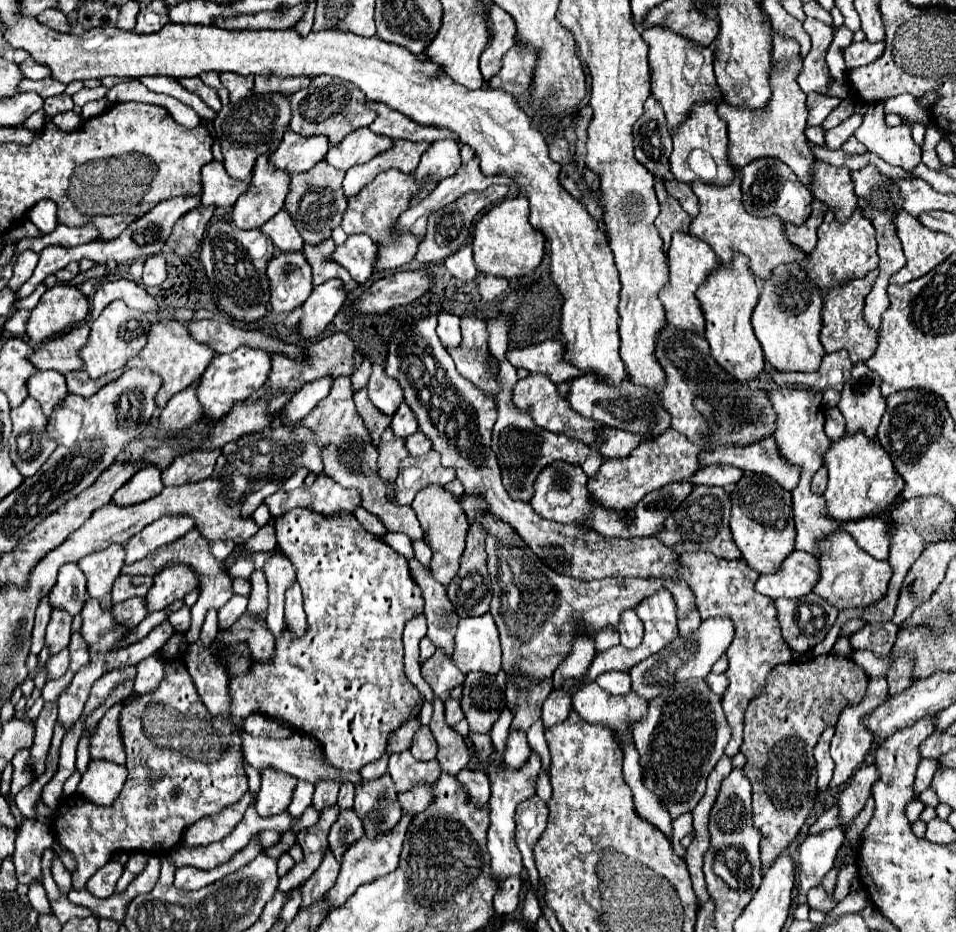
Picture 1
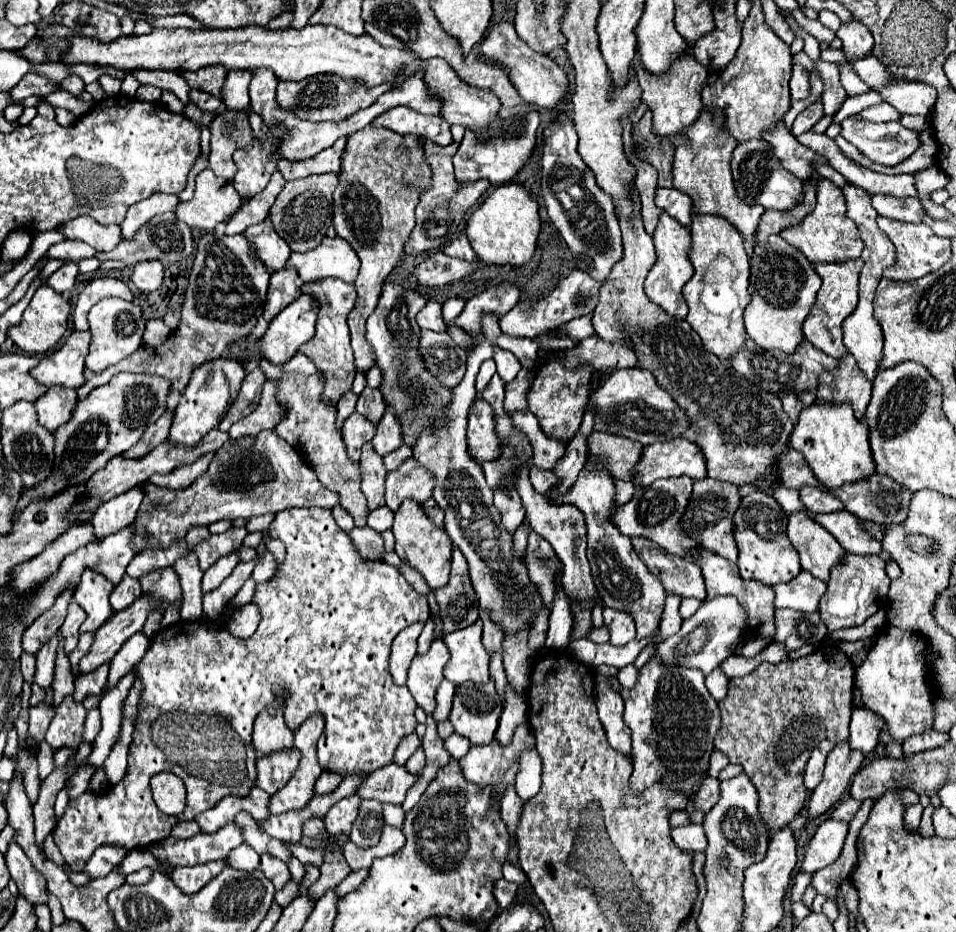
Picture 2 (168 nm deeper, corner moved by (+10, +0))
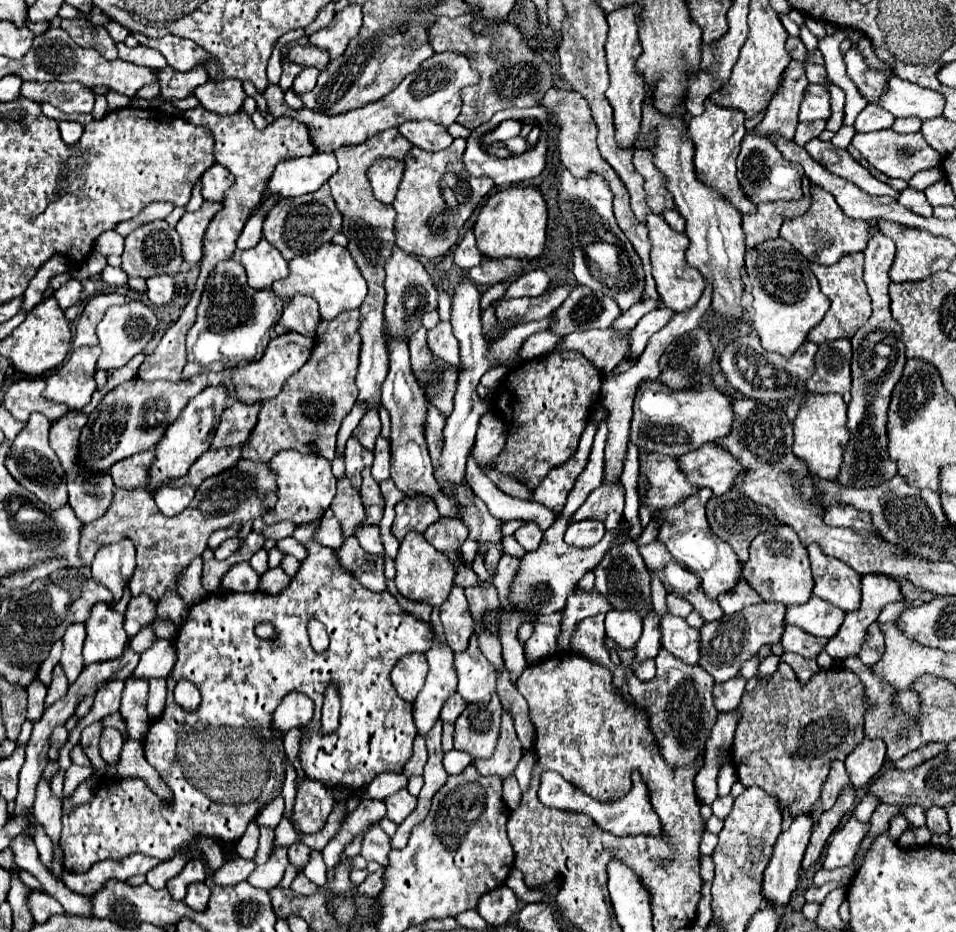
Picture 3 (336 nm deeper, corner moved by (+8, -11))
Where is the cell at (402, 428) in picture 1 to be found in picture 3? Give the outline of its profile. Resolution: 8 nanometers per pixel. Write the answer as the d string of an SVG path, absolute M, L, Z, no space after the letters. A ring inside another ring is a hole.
M378 436L376 448L374 448L374 464L372 464L372 476L382 482L390 478L390 452L388 452L388 440L384 436Z

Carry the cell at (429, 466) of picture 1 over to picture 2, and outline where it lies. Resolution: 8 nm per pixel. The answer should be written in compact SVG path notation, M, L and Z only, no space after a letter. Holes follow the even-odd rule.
M414 459L402 463L400 469L386 475L386 507L396 511L404 499L424 503L432 497L434 477Z

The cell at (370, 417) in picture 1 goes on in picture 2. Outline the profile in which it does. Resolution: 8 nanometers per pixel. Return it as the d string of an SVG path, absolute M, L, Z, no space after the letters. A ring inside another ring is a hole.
M352 413L350 419L342 427L342 439L346 445L346 453L354 463L360 459L362 445L372 441L372 437L374 437L374 425L366 417L360 417L360 413Z

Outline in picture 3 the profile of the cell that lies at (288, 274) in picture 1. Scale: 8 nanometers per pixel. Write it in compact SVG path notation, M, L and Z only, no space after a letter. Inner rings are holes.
M296 294L290 300L286 300L284 312L282 312L278 324L274 326L274 332L280 336L280 334L294 330L294 332L300 332L304 336L314 338L318 322L320 322L318 302L312 300L310 296Z

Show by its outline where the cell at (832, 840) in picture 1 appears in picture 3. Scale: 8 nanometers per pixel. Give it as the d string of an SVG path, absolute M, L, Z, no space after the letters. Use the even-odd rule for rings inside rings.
M850 818L842 828L838 828L830 836L830 842L826 844L826 850L824 850L822 866L826 870L836 870L836 868L848 866L854 860L856 848L862 842L866 830L868 830L868 824L862 824L854 818Z

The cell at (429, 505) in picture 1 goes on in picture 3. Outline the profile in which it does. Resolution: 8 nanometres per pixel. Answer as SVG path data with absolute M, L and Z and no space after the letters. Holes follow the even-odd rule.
M408 532L404 536L404 540L400 542L400 550L398 550L398 556L396 556L396 586L398 590L406 596L406 598L412 598L412 600L420 600L420 602L426 602L430 606L440 606L452 584L454 584L454 564L452 560L448 560L448 556L444 552L438 552L436 548L432 548L424 534L420 532Z

